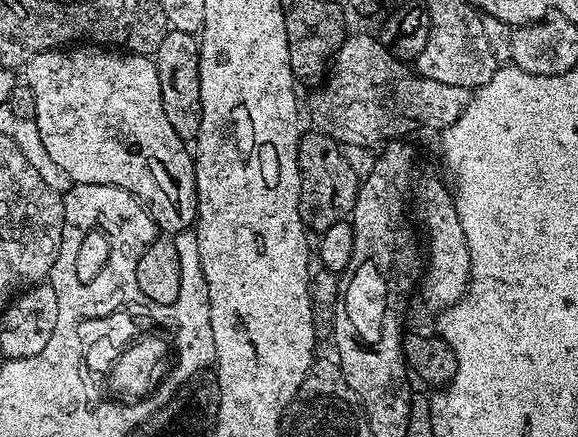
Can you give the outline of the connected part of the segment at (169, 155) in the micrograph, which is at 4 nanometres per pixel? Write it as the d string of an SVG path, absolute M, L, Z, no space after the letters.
M79 44L74 48L56 48L54 50L46 50L37 56L33 56L26 62L25 71L27 70L27 78L25 85L33 92L33 100L35 101L34 120L37 128L40 130L41 141L45 144L45 149L49 152L49 157L61 168L62 172L68 174L72 183L75 184L101 184L102 186L116 186L125 192L129 192L134 198L147 209L147 215L155 221L159 233L154 241L151 242L149 248L141 254L141 258L137 260L136 279L137 286L144 291L145 296L157 302L157 304L173 304L177 300L179 293L179 253L177 252L174 230L171 226L179 226L183 231L190 231L195 225L197 217L197 203L195 200L195 164L193 161L192 151L189 149L188 143L184 139L177 136L177 132L173 132L173 127L169 124L169 119L165 117L165 108L161 104L161 80L157 76L157 68L154 61L145 54L133 54L130 52L116 52L111 48L104 48L99 44Z

